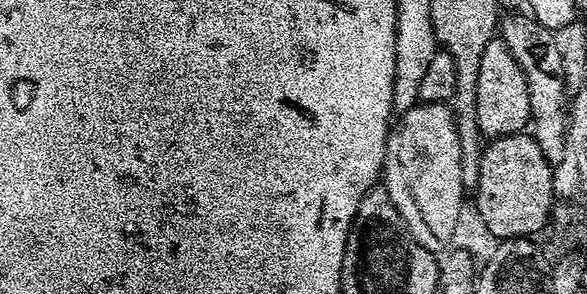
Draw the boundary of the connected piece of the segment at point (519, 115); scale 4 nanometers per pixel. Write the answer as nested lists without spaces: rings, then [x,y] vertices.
[[[493,38],[485,45],[485,53],[481,53],[481,70],[477,72],[477,125],[483,136],[492,140],[502,135],[518,135],[530,121],[529,85],[525,73],[521,73],[521,65],[517,65],[502,38]]]

